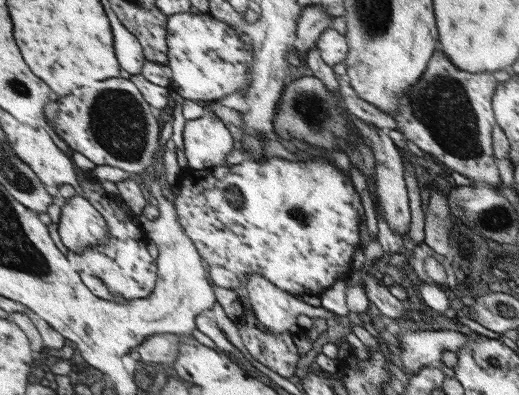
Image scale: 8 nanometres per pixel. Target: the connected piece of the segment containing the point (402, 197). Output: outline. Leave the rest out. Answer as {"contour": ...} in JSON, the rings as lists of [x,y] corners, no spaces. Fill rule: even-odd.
{"contour":[[[360,121],[360,130],[365,132],[365,140],[372,149],[376,160],[376,194],[380,202],[380,208],[386,216],[386,220],[394,232],[404,235],[409,232],[410,226],[410,208],[408,208],[408,190],[406,190],[406,182],[404,182],[404,162],[400,152],[394,148],[394,142],[386,136],[386,129],[380,129],[370,123]]]}

